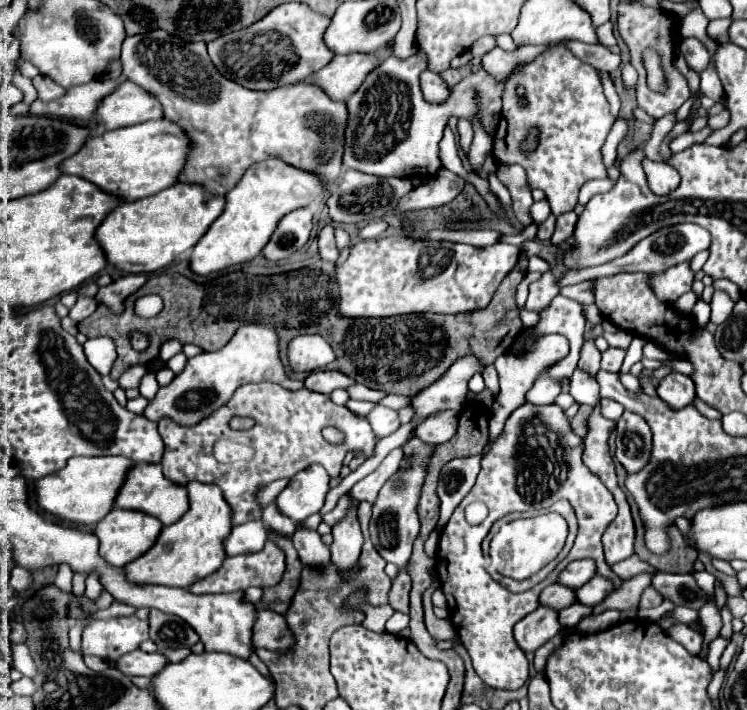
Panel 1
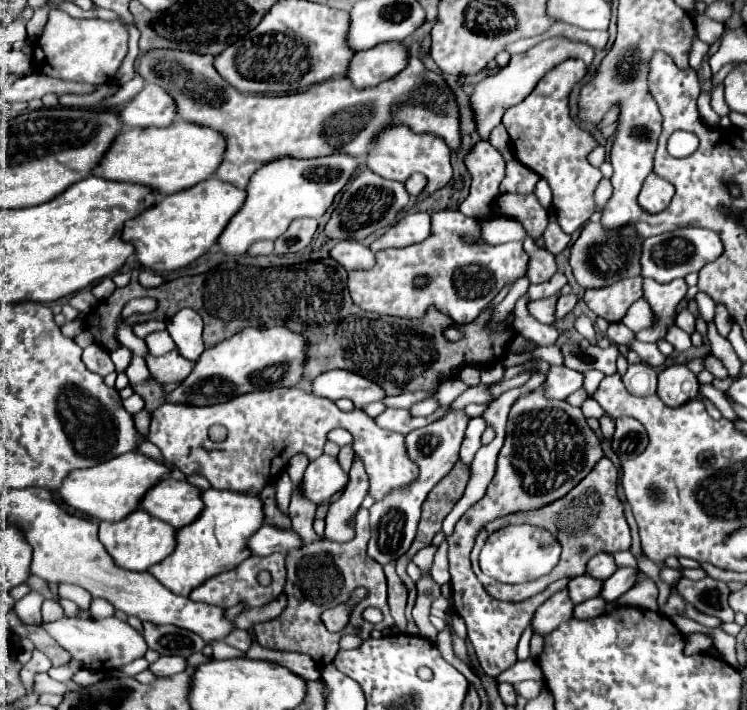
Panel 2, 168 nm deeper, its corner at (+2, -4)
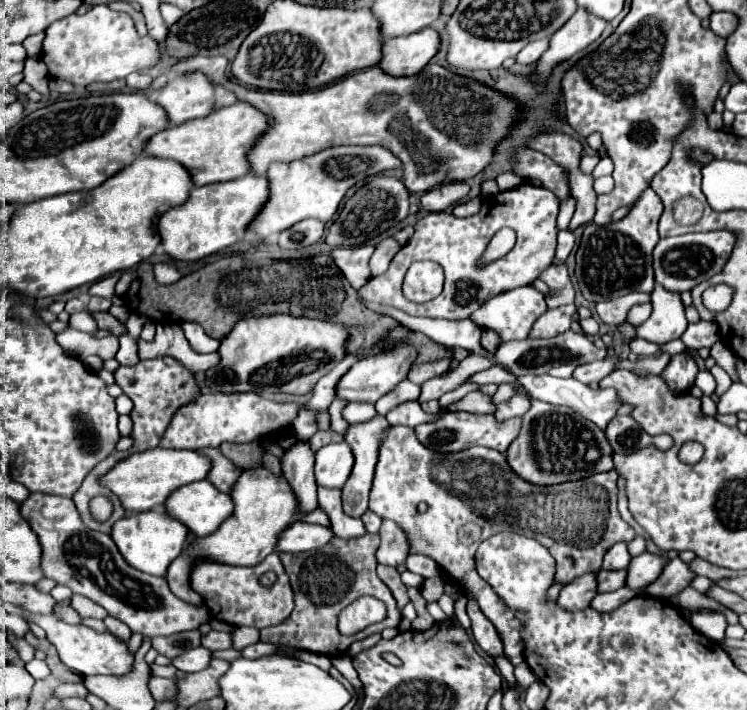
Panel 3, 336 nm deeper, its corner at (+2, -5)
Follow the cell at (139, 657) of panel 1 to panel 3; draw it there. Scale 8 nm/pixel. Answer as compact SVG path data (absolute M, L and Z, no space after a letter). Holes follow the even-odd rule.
M197 647L197 649L191 649L179 657L175 657L171 661L171 665L183 673L195 673L195 671L201 671L209 665L211 661L211 651L205 649L205 647Z

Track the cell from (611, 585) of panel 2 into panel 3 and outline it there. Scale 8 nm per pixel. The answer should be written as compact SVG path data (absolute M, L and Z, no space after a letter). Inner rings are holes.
M641 553L639 557L633 557L629 567L627 567L625 587L639 591L641 587L645 587L653 579L657 579L657 575L661 573L665 563L667 563L667 559L661 559L661 557L651 555L651 553Z

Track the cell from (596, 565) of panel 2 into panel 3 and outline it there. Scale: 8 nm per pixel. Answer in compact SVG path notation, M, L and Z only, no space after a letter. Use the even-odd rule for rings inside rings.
M617 543L617 545L613 545L613 547L605 553L601 569L607 569L607 571L627 569L629 559L631 559L631 557L629 557L629 553L627 553L627 545L625 545L625 543Z

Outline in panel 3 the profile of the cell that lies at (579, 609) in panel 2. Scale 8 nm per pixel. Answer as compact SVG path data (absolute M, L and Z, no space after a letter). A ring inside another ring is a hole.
M621 587L621 589L611 591L611 593L599 593L599 595L595 595L589 607L595 609L595 611L599 611L599 613L609 613L609 611L617 609L619 605L623 605L625 601L633 599L635 595L637 595L637 591L631 591L631 589Z

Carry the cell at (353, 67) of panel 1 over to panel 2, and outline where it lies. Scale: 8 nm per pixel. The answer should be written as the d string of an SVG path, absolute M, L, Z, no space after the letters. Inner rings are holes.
M385 42L375 48L361 50L349 64L347 76L355 88L377 86L401 72L409 60L409 52L401 42Z

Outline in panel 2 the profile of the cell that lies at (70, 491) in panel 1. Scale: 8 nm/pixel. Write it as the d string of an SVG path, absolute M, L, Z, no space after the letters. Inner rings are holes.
M129 452L121 454L113 460L107 460L103 464L97 464L93 468L83 468L71 472L63 486L59 488L61 500L75 508L81 510L83 514L95 518L95 520L109 520L109 522L119 522L121 518L129 516L135 512L149 488L153 488L157 482L169 476L169 466L165 462L153 460L149 456L143 456L139 452Z

